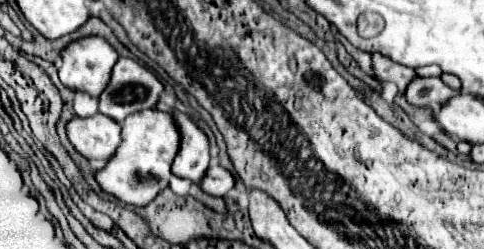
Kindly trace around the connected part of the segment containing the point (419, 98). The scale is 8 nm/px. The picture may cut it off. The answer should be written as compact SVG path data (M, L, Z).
M415 77L409 87L405 89L405 97L413 105L427 105L437 107L449 99L449 95L457 95L457 91L449 89L439 77Z

